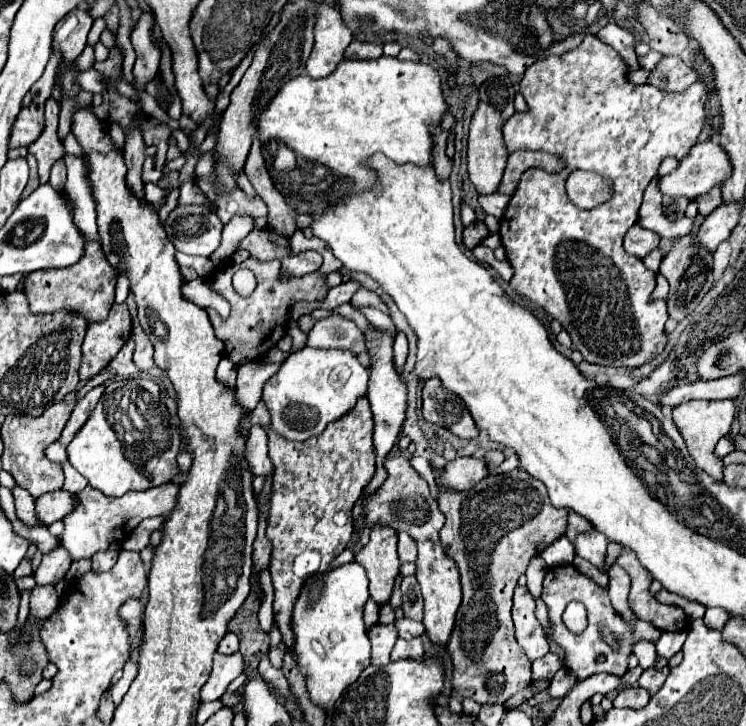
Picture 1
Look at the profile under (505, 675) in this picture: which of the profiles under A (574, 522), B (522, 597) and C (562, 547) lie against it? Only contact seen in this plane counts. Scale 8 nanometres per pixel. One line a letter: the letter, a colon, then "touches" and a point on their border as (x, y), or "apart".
A: touches (567, 522)
B: touches (514, 627)
C: touches (551, 543)

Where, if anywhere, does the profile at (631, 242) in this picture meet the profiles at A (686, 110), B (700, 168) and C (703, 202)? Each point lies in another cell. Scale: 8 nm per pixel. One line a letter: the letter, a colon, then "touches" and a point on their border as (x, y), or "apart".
A: touches (624, 247)
B: apart
C: apart

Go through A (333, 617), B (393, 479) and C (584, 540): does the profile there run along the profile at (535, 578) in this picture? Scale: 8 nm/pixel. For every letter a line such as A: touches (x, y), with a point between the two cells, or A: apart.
A: apart
B: apart
C: apart

